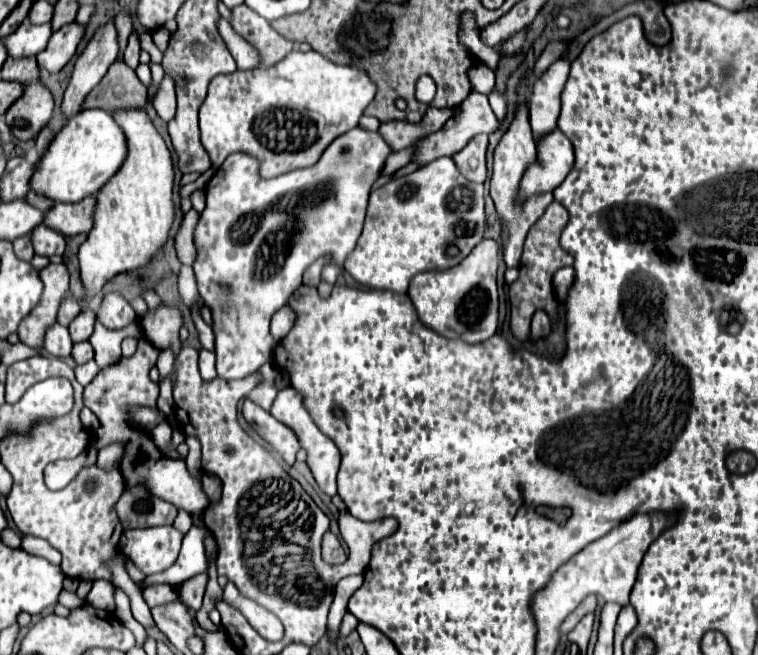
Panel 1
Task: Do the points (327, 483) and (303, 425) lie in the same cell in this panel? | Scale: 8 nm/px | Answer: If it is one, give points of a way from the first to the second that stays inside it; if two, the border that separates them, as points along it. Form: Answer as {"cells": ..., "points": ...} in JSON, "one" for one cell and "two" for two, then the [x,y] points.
{"cells":"one","points":[[328,483],[331,473],[318,462]]}

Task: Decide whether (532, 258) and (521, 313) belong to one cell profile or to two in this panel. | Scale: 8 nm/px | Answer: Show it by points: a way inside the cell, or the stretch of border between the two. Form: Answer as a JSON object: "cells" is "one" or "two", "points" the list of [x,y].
{"cells":"one","points":[[528,286]]}

